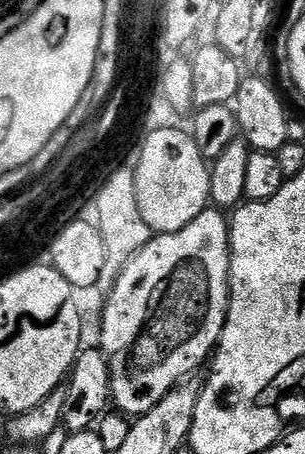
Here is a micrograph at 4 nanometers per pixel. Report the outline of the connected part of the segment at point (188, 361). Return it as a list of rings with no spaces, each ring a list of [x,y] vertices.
[[[206,209],[191,221],[191,225],[183,225],[175,233],[166,235],[154,234],[149,240],[149,244],[135,256],[129,264],[121,271],[119,281],[113,286],[113,291],[104,300],[105,312],[101,315],[101,344],[99,350],[109,362],[109,394],[111,403],[120,414],[126,417],[136,417],[145,415],[167,393],[171,393],[179,386],[182,386],[190,378],[192,371],[197,371],[201,367],[201,362],[208,360],[214,354],[215,348],[221,342],[221,331],[225,328],[225,314],[229,312],[229,229],[231,223],[226,212],[221,209]]]

